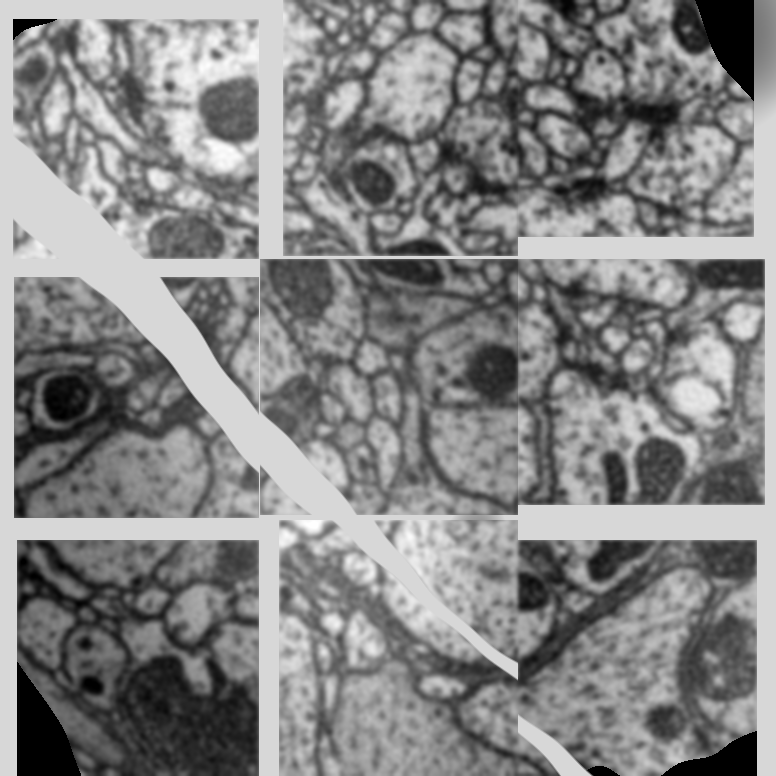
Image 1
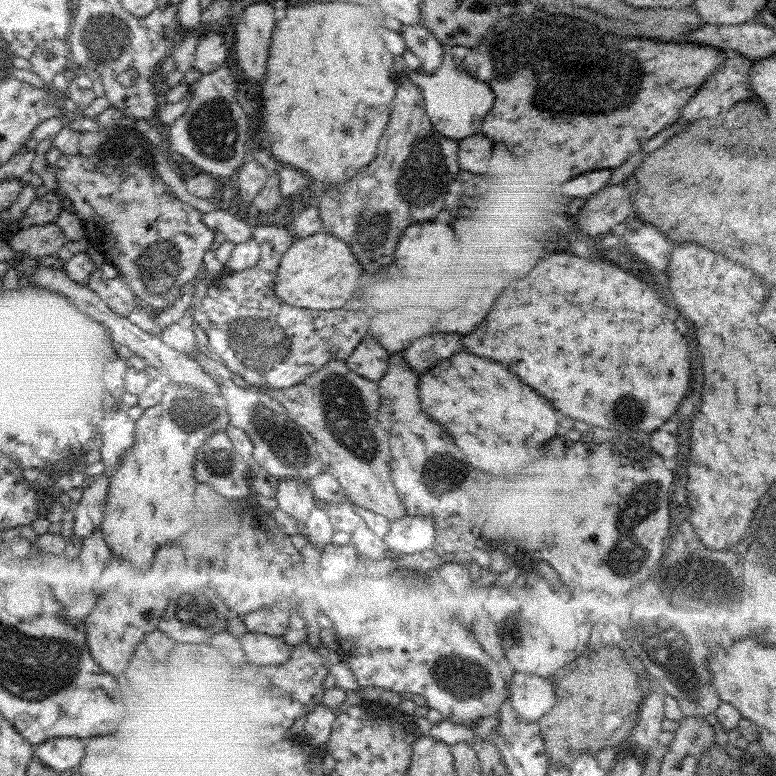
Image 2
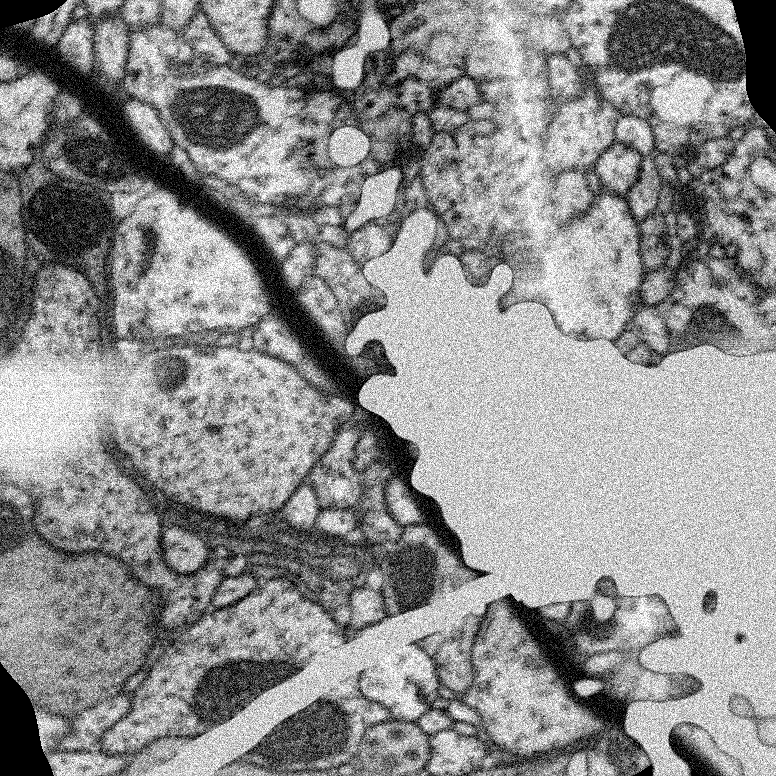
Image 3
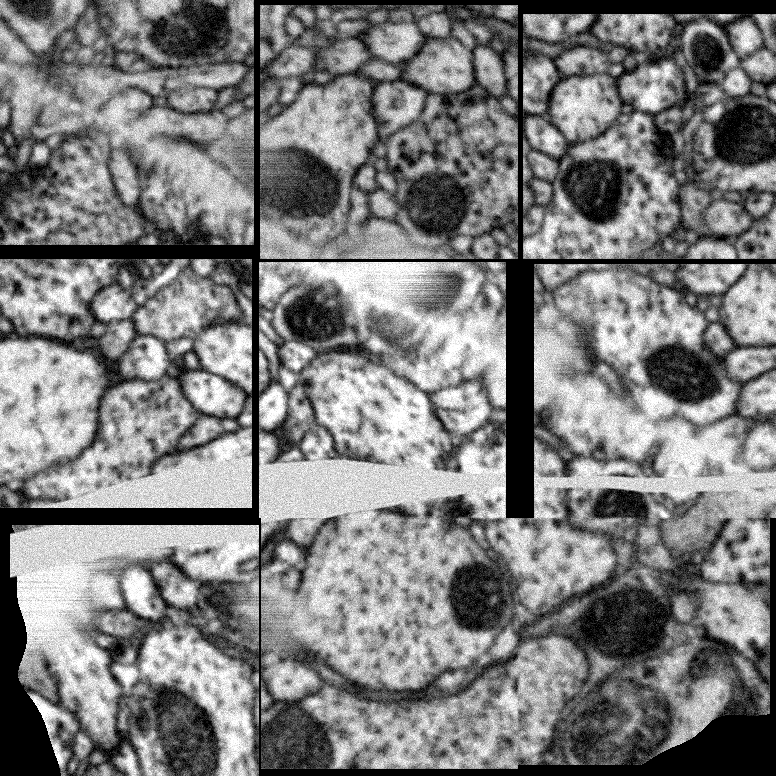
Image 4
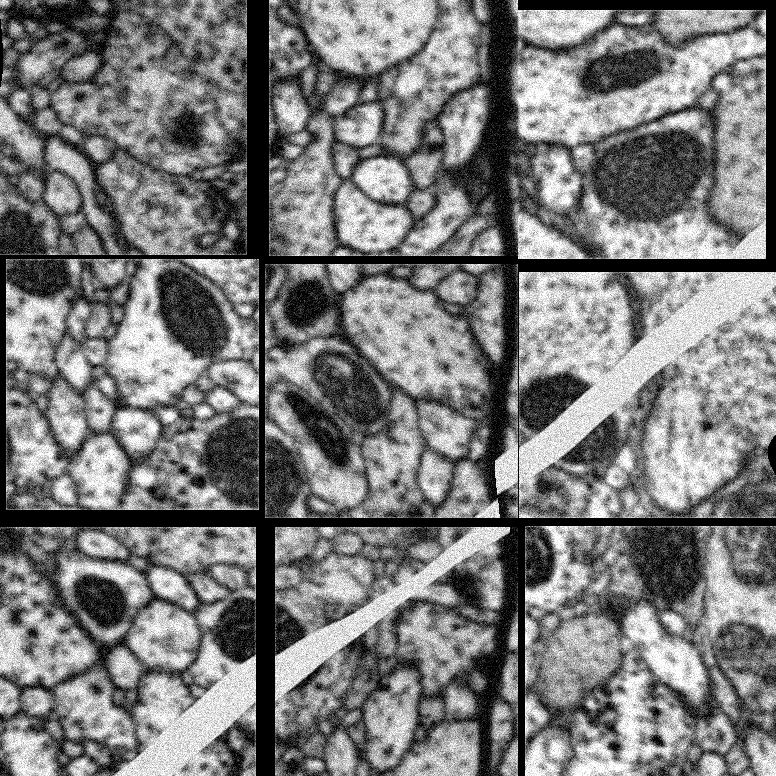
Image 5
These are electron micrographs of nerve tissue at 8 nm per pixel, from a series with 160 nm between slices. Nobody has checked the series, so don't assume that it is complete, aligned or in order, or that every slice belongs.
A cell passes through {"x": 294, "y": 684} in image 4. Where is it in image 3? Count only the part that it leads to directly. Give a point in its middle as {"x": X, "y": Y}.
{"x": 188, "y": 553}

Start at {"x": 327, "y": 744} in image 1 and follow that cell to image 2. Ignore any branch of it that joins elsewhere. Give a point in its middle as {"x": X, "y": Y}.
{"x": 727, "y": 85}

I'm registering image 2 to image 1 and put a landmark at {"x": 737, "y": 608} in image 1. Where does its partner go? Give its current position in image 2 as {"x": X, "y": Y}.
{"x": 765, "y": 576}

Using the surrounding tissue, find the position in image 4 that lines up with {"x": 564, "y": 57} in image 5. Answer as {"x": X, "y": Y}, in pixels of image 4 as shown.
{"x": 160, "y": 730}

